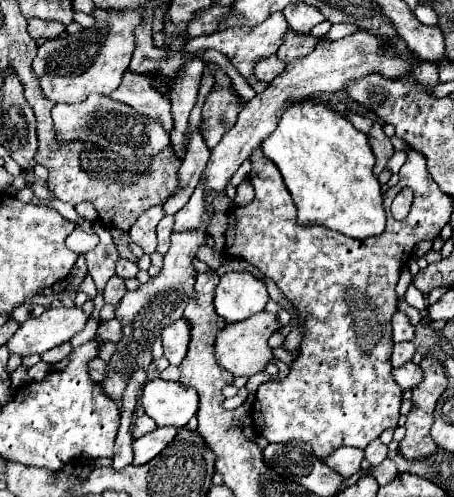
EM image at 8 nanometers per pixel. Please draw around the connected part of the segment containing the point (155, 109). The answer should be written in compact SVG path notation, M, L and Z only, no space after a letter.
M127 71L123 75L123 81L117 87L117 91L111 93L109 97L133 107L135 111L139 111L159 123L163 123L163 127L167 131L173 129L171 101L167 97L163 97L161 93L157 93L145 75L137 75L137 73Z

